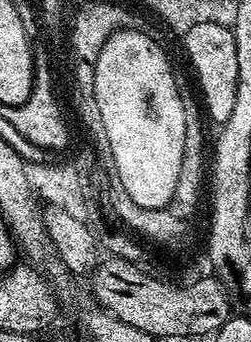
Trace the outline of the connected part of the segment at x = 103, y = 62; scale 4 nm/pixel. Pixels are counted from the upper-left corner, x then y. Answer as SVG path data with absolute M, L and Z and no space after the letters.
M116 30L112 36L98 48L96 55L96 68L94 69L94 97L96 98L96 113L98 120L105 125L103 142L107 148L116 152L117 163L120 163L120 178L123 188L129 193L131 200L138 205L149 209L167 208L170 197L174 195L174 185L178 183L178 169L182 169L182 149L186 141L186 113L182 109L182 97L180 96L181 84L176 83L176 75L172 72L172 63L168 55L147 35L147 30Z

